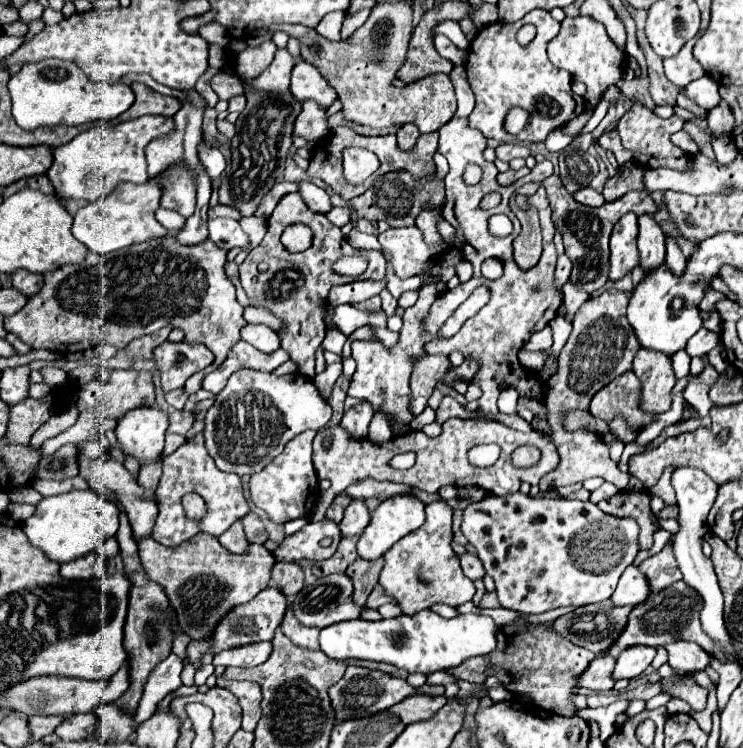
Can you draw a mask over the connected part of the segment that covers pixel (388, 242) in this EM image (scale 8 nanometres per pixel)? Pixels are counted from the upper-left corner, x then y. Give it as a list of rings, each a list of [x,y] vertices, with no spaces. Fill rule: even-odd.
[[[390,228],[378,236],[382,250],[390,254],[392,270],[398,278],[410,278],[418,274],[426,260],[436,260],[442,254],[442,248],[426,246],[422,232],[412,228]]]

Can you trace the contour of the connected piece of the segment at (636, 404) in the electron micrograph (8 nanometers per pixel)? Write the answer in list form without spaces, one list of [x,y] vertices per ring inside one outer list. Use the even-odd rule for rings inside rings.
[[[632,370],[618,376],[614,384],[606,384],[596,392],[590,402],[590,414],[606,422],[612,422],[616,414],[622,414],[632,430],[642,430],[656,420],[656,414],[640,408],[640,380],[636,380]]]

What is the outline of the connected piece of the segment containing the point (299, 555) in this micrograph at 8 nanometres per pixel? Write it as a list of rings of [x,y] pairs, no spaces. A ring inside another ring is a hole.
[[[324,518],[320,522],[310,522],[302,530],[298,530],[292,536],[286,536],[284,542],[274,550],[276,560],[292,562],[292,560],[326,560],[336,552],[336,546],[340,542],[340,530],[338,524]],[[332,538],[332,544],[322,548],[320,540]]]

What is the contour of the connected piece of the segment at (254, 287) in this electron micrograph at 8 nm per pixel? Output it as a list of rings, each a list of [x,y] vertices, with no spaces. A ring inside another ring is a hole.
[[[292,192],[292,194],[286,194],[280,198],[272,216],[268,218],[268,232],[266,232],[262,244],[256,246],[254,250],[250,250],[246,260],[240,264],[240,284],[246,290],[250,304],[256,308],[270,310],[276,318],[280,318],[284,322],[284,328],[278,330],[280,348],[284,348],[290,354],[290,360],[294,360],[298,364],[298,374],[314,378],[314,354],[320,348],[324,332],[326,332],[326,324],[322,320],[320,306],[326,302],[328,290],[334,284],[344,284],[344,282],[352,282],[356,279],[336,274],[332,270],[332,266],[340,258],[354,256],[354,254],[366,256],[366,260],[368,260],[366,272],[357,277],[358,280],[384,280],[386,258],[382,256],[382,252],[378,252],[378,250],[360,250],[358,252],[356,248],[352,248],[348,244],[348,240],[344,238],[344,234],[340,232],[338,226],[330,224],[324,214],[312,212],[304,204],[300,194]],[[296,222],[310,226],[310,230],[314,232],[314,244],[306,252],[290,254],[280,244],[280,234],[284,232],[286,226],[296,224]],[[262,262],[268,266],[266,270],[258,268]]]

